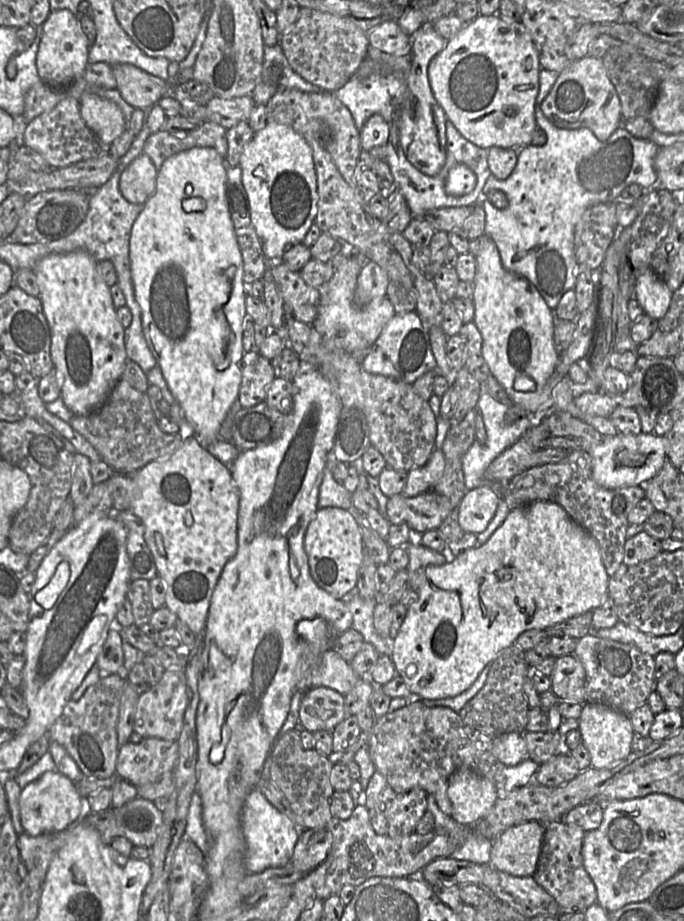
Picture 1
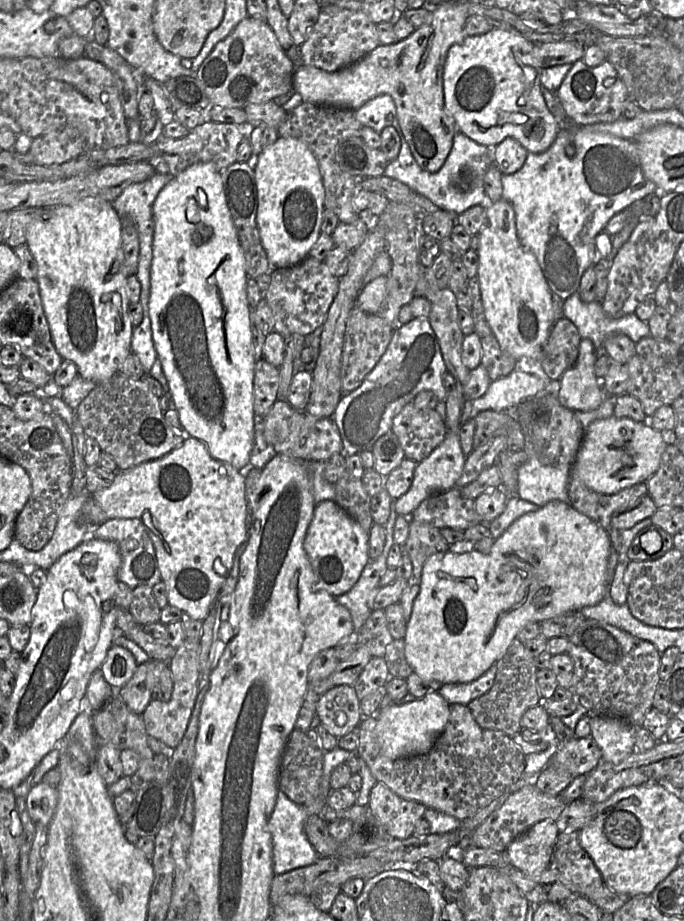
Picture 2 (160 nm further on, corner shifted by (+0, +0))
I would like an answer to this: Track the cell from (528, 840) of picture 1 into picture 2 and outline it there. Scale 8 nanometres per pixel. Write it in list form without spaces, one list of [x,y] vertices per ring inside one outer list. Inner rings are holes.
[[[542,820],[517,837],[504,853],[515,868],[530,875],[540,874],[550,865],[559,833],[555,821]]]

